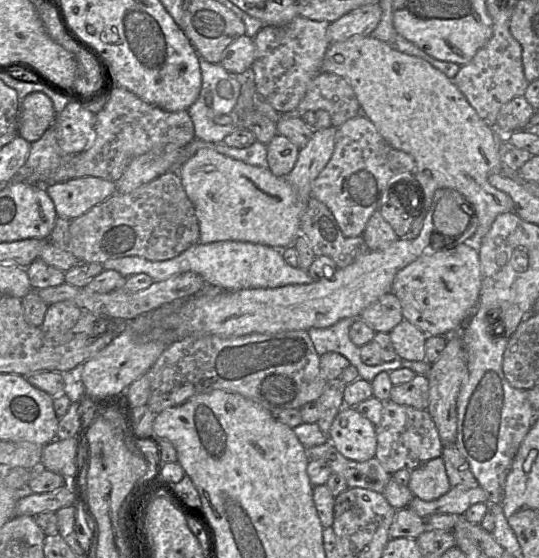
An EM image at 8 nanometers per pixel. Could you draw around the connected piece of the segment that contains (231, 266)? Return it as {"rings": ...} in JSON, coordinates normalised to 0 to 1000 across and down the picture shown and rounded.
{"rings":[[[406,432],[356,439],[330,459],[306,468],[278,468],[258,459],[236,459],[195,468],[191,484],[212,484],[230,496],[273,491],[286,505],[306,504],[319,495],[356,486],[375,495],[382,509],[434,522],[464,516],[516,516],[545,509],[575,509],[584,504],[571,486],[544,480],[531,471],[523,446],[486,437],[445,432]]]}

